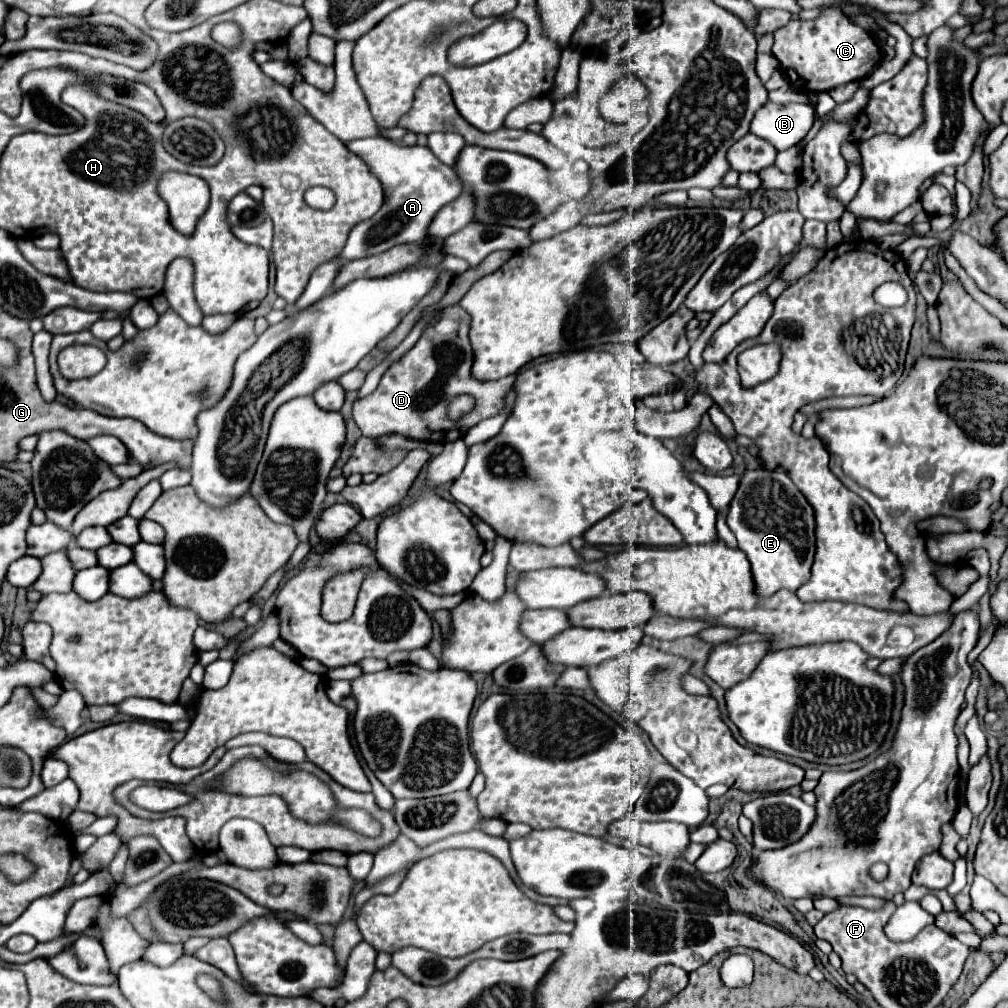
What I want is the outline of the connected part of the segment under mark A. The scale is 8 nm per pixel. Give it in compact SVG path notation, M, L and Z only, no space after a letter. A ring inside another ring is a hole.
M388 138L350 140L344 144L350 152L360 156L384 186L386 200L382 208L362 224L356 224L340 254L342 260L358 260L386 252L396 244L412 244L428 238L428 224L438 210L462 194L462 182L454 168L442 164L426 146L404 146Z

